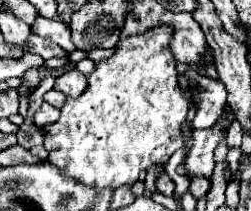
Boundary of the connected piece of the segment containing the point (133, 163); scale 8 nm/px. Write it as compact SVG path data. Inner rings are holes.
M172 25L152 27L146 33L120 39L114 47L112 57L96 63L94 71L88 75L86 91L76 99L68 97L62 107L60 119L44 127L44 147L50 153L48 161L52 165L82 183L96 185L98 189L116 189L120 185L134 185L142 169L158 163L164 165L180 147L184 147L182 123L188 115L190 103L180 91L176 59L170 51L172 37Z

